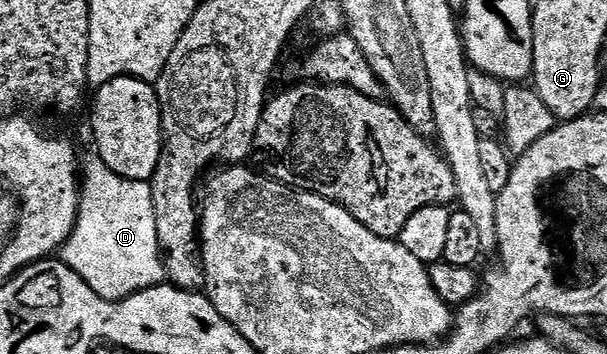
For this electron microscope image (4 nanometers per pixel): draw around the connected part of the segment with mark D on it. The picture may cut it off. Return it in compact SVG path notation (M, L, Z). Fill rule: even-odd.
M97 154L81 164L79 213L61 249L63 263L106 300L124 300L167 280L159 251L153 194L146 180L121 178Z

